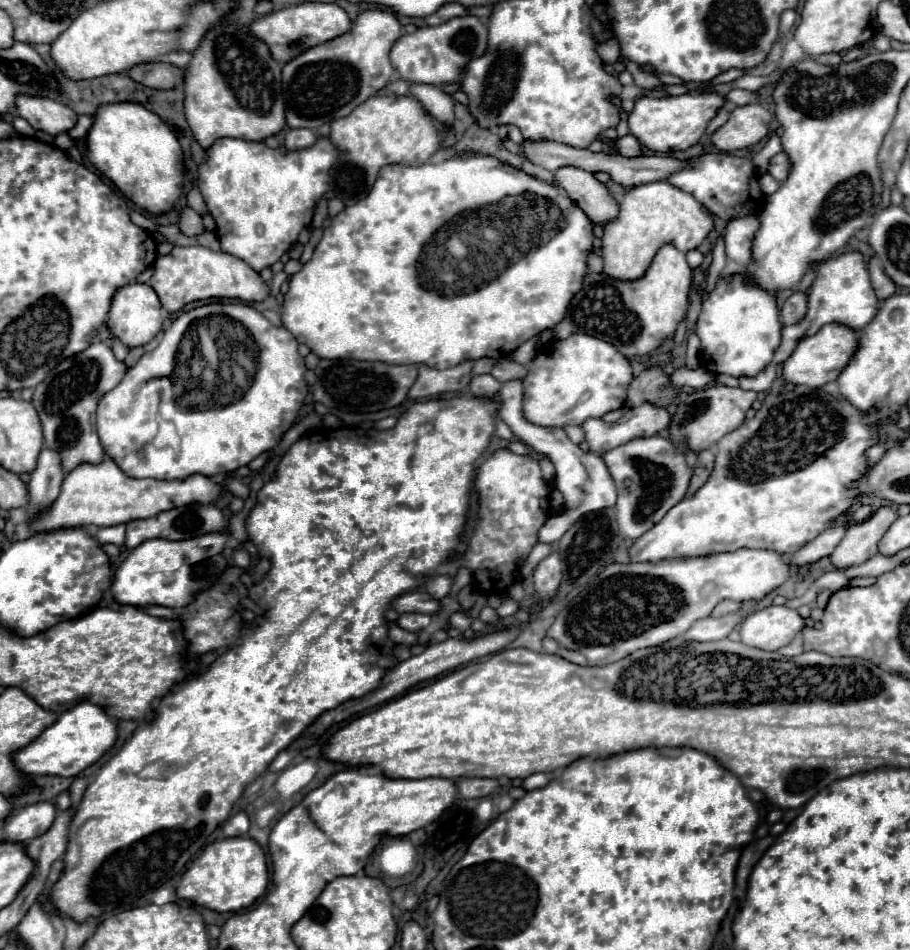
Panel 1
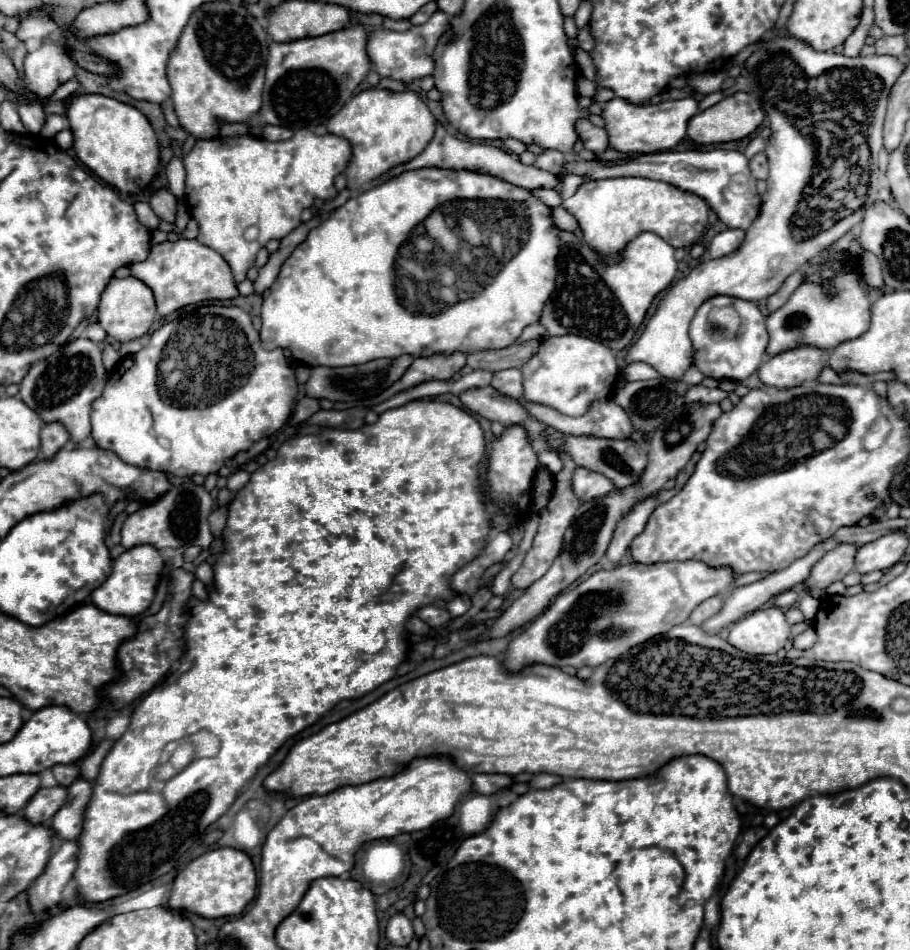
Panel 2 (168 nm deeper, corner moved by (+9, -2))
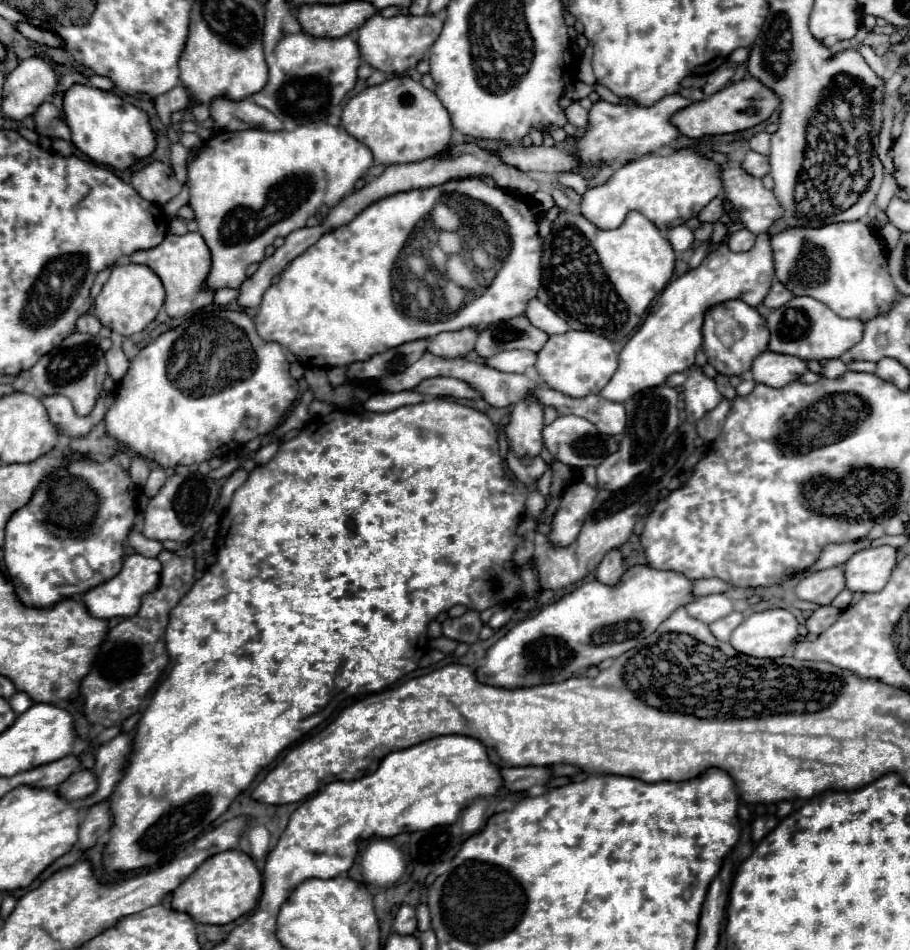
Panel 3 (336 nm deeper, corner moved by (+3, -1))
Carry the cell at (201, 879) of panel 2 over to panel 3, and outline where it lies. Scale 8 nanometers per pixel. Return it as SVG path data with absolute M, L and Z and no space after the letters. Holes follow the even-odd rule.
M237 849L217 853L203 861L175 891L171 905L175 911L191 915L197 923L225 925L255 909L261 895L261 873L253 859Z

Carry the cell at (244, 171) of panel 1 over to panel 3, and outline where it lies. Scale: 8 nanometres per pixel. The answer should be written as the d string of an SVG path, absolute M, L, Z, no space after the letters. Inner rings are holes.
M325 121L301 125L295 131L225 131L207 139L197 153L197 159L189 165L187 175L191 195L189 207L195 213L199 233L213 253L207 287L241 287L247 279L247 267L263 261L263 253L275 237L287 237L291 231L305 227L307 217L315 215L323 203L331 207L341 201L349 191L353 191L357 179L361 179L371 165L373 155L369 155L369 149L361 141L353 139L345 129L333 127Z

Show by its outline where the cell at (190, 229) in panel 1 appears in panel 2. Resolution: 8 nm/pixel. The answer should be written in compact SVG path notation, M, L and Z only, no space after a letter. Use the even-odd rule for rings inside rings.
M161 188L161 190L155 190L149 198L149 206L153 208L153 212L161 218L161 220L167 220L167 222L175 222L175 212L177 212L177 200L175 196L167 190L167 188Z

